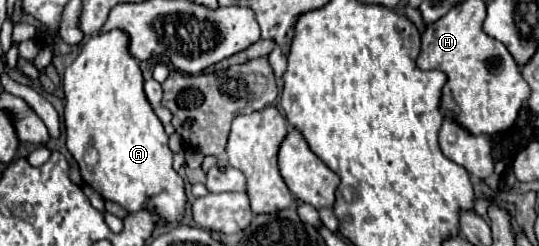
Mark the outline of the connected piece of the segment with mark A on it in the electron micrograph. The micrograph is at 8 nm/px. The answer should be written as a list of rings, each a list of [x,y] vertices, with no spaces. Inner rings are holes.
[[[120,28],[98,32],[88,38],[88,42],[80,48],[76,60],[64,72],[64,124],[66,124],[66,146],[74,160],[80,166],[82,180],[90,184],[104,200],[114,200],[128,212],[138,212],[140,208],[152,206],[160,214],[162,222],[180,222],[186,206],[184,180],[172,168],[172,152],[168,148],[168,136],[162,128],[162,122],[154,114],[150,102],[144,94],[144,78],[140,72],[140,64],[128,52],[128,34],[120,32]],[[96,150],[98,160],[90,166],[84,156],[86,152]]]

